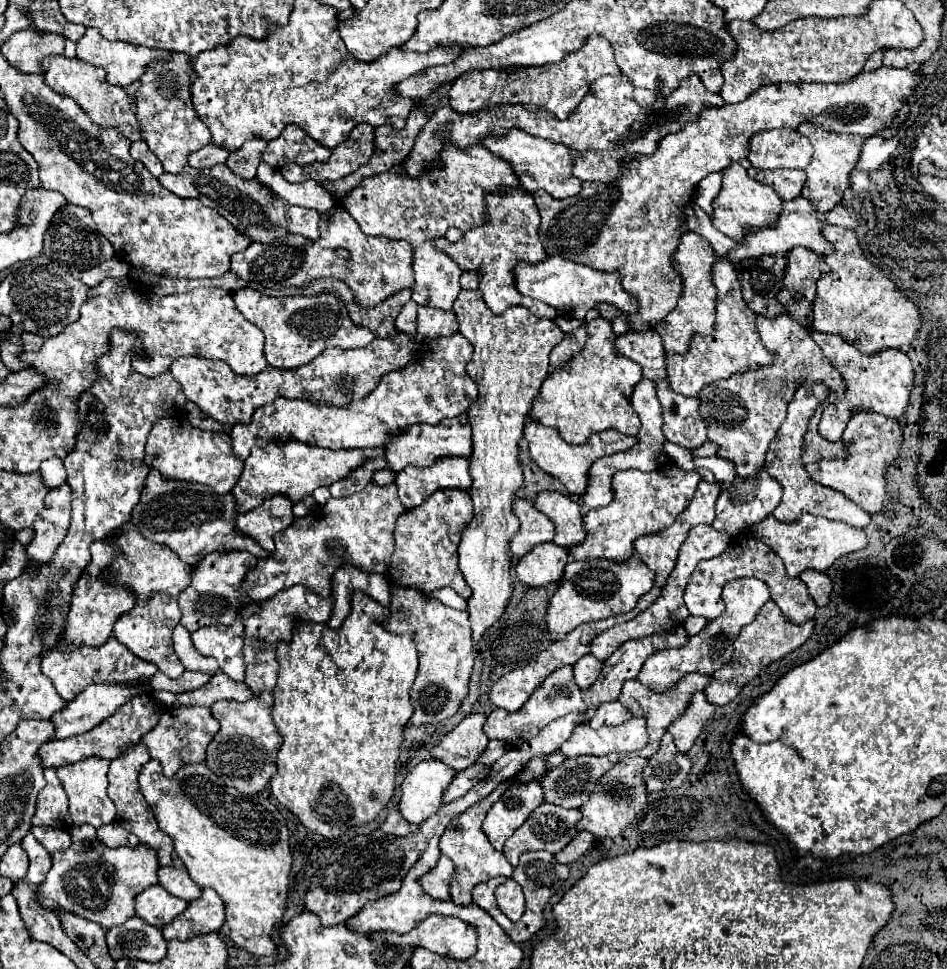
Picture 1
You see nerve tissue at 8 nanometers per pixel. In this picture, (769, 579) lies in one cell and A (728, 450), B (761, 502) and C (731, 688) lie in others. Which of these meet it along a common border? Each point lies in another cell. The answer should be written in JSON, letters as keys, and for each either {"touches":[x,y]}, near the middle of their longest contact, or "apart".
{"A":"apart","B":{"touches":[740,533]},"C":{"touches":[787,616]}}

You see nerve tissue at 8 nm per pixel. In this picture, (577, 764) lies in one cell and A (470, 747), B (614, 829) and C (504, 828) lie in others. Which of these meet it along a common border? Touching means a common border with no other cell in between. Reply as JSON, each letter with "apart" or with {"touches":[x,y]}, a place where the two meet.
{"A":"apart","B":{"touches":[598,780]},"C":{"touches":[542,790]}}

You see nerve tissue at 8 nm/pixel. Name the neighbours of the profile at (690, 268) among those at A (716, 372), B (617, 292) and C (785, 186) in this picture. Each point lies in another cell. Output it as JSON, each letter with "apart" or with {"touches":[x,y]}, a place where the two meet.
{"A":{"touches":[715,315]},"B":"apart","C":"apart"}

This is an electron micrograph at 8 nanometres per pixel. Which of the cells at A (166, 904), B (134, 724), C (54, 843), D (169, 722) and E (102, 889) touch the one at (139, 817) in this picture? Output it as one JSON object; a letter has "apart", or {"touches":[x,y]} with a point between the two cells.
{"A":"apart","B":{"touches":[123,751]},"C":"apart","D":{"touches":[146,748]},"E":{"touches":[153,849]}}

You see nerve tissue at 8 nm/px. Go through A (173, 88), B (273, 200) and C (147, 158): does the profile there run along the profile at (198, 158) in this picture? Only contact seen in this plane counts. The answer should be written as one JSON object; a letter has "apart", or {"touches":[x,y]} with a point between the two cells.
{"A":{"touches":[197,150]},"B":{"touches":[207,166]},"C":"apart"}

